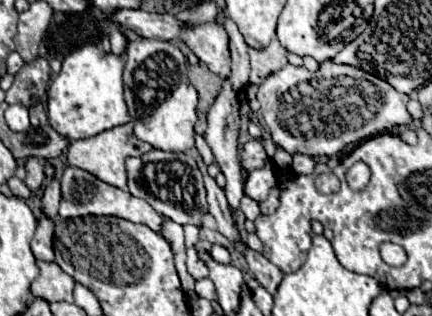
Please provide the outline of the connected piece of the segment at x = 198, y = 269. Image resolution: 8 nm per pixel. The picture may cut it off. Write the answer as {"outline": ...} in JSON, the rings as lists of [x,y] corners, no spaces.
{"outline":[[[189,247],[189,249],[187,249],[187,271],[189,271],[189,275],[191,275],[193,279],[205,279],[205,277],[209,275],[207,267],[199,261],[195,247]]]}

